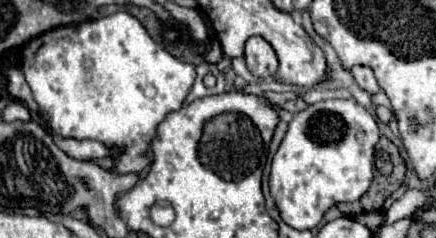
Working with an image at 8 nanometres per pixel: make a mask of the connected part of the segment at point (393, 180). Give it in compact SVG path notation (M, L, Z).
M385 140L385 142L379 144L379 150L389 156L389 162L393 164L393 170L391 170L391 174L387 174L387 176L381 174L381 176L377 176L373 180L373 186L371 186L369 194L367 194L367 198L369 198L367 208L371 208L371 210L381 210L385 198L393 190L397 190L403 184L403 178L405 178L405 162L399 156L399 150L395 148L395 144L391 144L389 140Z

